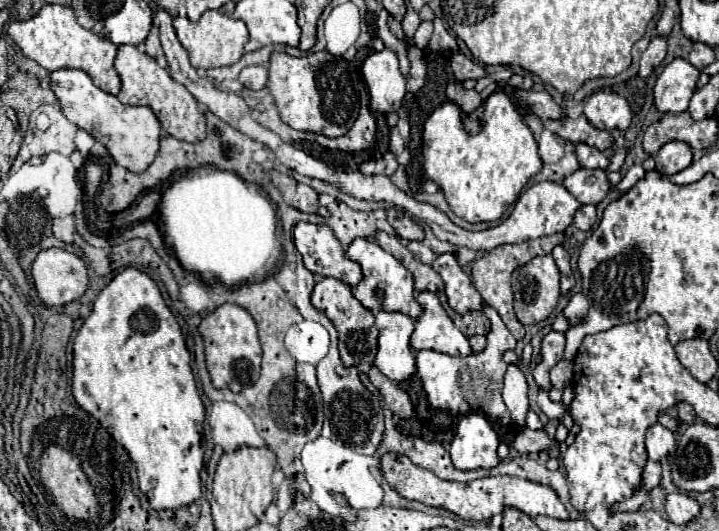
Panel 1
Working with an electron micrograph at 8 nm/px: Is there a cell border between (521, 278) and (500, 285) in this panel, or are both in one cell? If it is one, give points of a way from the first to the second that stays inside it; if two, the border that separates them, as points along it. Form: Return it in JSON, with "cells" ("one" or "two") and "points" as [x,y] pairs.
{"cells":"two","points":[[525,326],[518,321],[513,308],[512,273],[516,267],[525,265],[534,257],[551,254]]}

